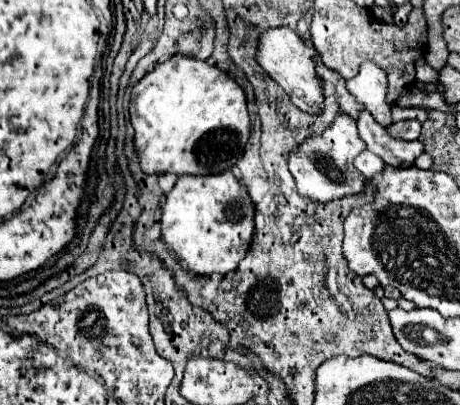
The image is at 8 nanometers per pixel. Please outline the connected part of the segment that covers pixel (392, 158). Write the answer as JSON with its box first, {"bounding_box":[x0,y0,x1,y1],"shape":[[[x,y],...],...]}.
{"bounding_box":[357,111,423,167],"shape":[[[361,111],[357,119],[357,129],[361,139],[367,143],[367,149],[379,155],[385,165],[393,167],[411,167],[413,161],[423,153],[421,141],[401,141],[389,135],[385,127],[381,127],[369,111]]]}

